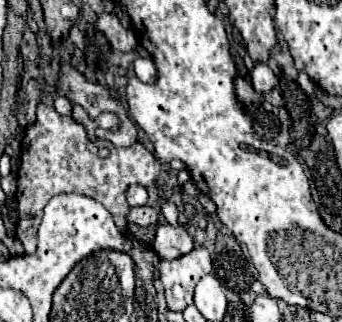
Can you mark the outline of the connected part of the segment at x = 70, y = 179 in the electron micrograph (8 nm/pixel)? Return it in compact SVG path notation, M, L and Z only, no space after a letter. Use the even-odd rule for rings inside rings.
M38 104L38 118L36 122L26 130L26 136L22 138L22 158L20 158L20 170L18 170L18 214L20 214L20 220L18 220L18 228L16 228L16 238L22 242L26 254L34 254L36 252L36 230L38 230L38 218L42 216L42 210L44 206L48 204L48 200L54 196L54 194L60 194L60 192L80 192L80 194L88 194L90 198L102 202L106 206L106 210L110 214L116 216L116 226L120 232L126 232L128 230L128 212L130 212L130 206L126 202L126 188L130 184L138 184L145 188L155 185L156 178L160 174L160 164L158 160L142 146L142 144L132 144L128 148L118 148L114 144L108 144L104 140L90 140L86 136L86 128L76 122L72 116L60 116L54 106L48 106L48 104ZM108 144L108 150L110 150L110 156L106 158L100 158L98 156L98 150L100 146L106 146Z

